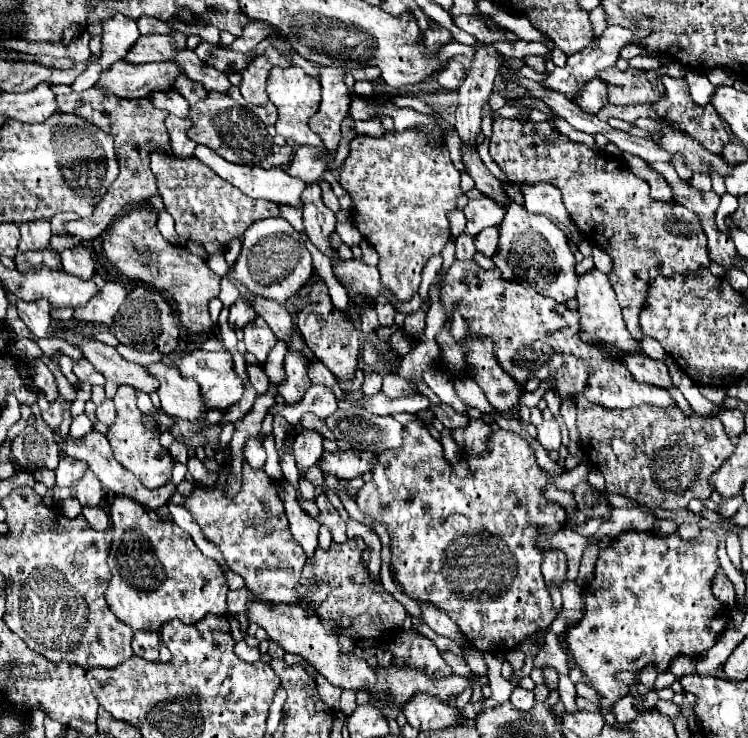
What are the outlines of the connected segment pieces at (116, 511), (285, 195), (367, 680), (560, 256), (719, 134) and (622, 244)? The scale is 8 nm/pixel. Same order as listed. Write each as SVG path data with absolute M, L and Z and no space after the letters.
M126 496L112 502L110 520L114 526L108 556L112 580L106 602L120 622L134 630L152 630L174 618L196 624L206 614L226 614L228 584L220 566L204 556L182 528L170 520L152 520L142 504Z
M198 146L194 152L196 160L204 160L204 164L208 164L218 176L222 176L226 182L234 184L236 188L240 188L246 196L250 198L262 198L262 200L272 200L278 204L290 204L290 206L302 206L300 202L300 194L306 188L302 180L296 180L292 176L288 176L284 172L284 168L262 168L262 166L246 166L246 164L232 164L228 160L224 160L222 156L216 156L216 152L212 152L210 148Z
M254 596L248 602L246 616L248 616L248 622L254 622L260 628L266 630L268 640L278 642L286 652L300 654L330 684L342 686L346 690L350 690L350 688L370 690L370 692L374 692L378 696L386 696L390 692L390 696L384 700L384 704L398 704L398 706L402 706L416 692L430 692L436 698L446 700L448 696L458 696L464 688L470 686L470 682L466 678L460 678L460 676L432 680L432 678L428 678L428 676L424 676L424 674L420 674L416 670L410 670L410 668L394 668L394 666L390 666L390 670L384 670L384 668L372 670L366 664L366 660L356 660L352 654L340 656L338 636L336 634L332 634L332 636L326 634L326 630L320 626L320 622L316 620L316 616L306 618L306 610L300 604L268 604L268 602L258 600L258 596Z
M512 202L498 228L500 228L500 240L496 256L492 256L492 260L504 278L528 284L542 296L550 296L560 304L576 296L576 280L578 280L574 272L576 260L574 254L570 252L566 234L552 220L548 220L542 214L528 212L524 206Z
M669 75L662 76L662 83L666 89L666 96L664 100L656 102L654 104L654 110L660 118L664 118L668 124L672 126L678 126L682 128L684 132L688 132L694 140L698 140L708 152L714 152L714 154L720 154L724 150L724 146L730 142L730 134L724 126L724 122L720 120L720 116L716 114L716 110L706 104L706 106L696 106L688 94L688 86L686 86L686 80L684 78L673 78Z
M496 116L490 138L490 156L512 184L536 186L550 182L552 186L558 186L564 206L582 236L610 254L614 264L610 282L622 306L628 332L636 340L642 340L644 336L638 316L646 304L648 280L708 266L706 234L694 212L680 204L672 206L670 202L652 200L648 196L648 182L636 178L618 158L608 156L606 152L592 152L586 144L570 142L548 122L532 124Z

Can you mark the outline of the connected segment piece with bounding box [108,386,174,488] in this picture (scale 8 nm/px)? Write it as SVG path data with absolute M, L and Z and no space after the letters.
M120 386L113 402L117 409L117 418L114 426L110 426L108 430L108 440L112 444L114 456L120 464L124 464L124 468L128 468L134 476L138 476L138 480L146 486L146 488L158 488L166 482L170 482L170 474L172 474L172 456L168 454L168 450L164 450L158 442L158 434L148 430L142 424L142 412L136 406L136 390L132 386Z

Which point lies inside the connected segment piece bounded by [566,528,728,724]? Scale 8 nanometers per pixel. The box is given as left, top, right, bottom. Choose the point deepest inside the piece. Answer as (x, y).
(650, 600)

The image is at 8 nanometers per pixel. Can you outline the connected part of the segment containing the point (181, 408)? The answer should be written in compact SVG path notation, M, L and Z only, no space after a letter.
M162 362L148 364L146 368L148 374L160 382L156 392L166 414L184 420L196 420L200 414L208 412L208 406L200 398L200 388L196 380L180 376L178 368L166 366Z

